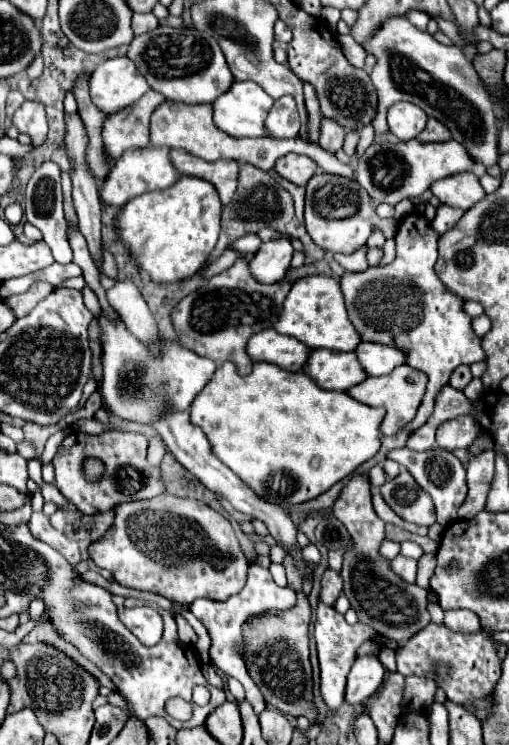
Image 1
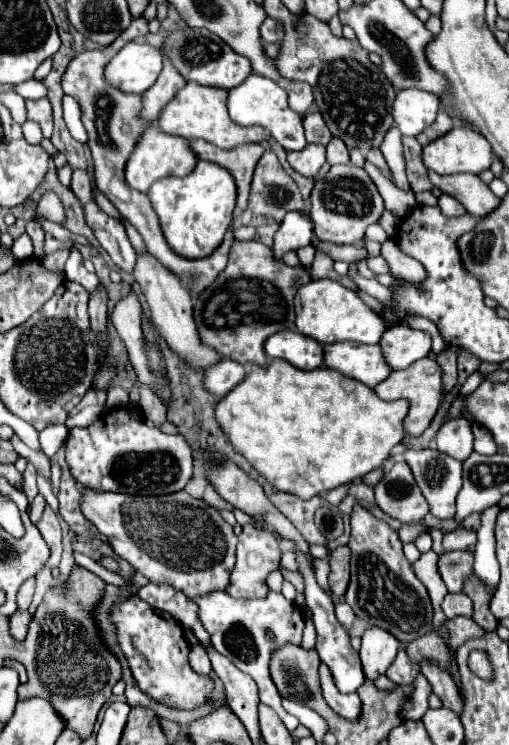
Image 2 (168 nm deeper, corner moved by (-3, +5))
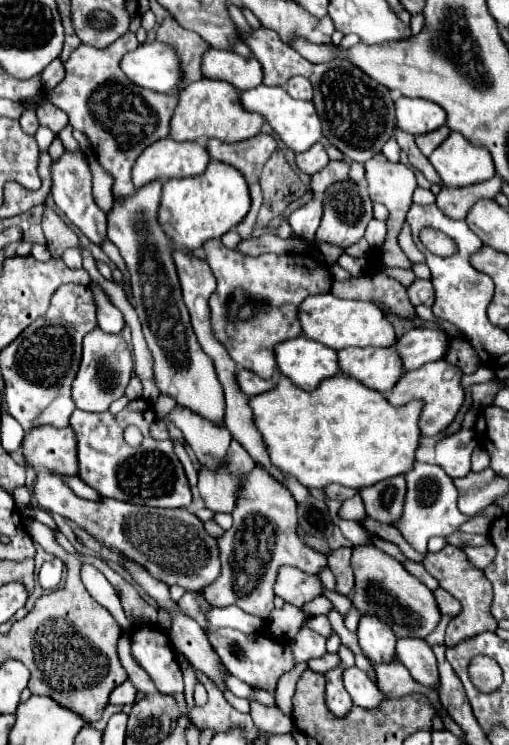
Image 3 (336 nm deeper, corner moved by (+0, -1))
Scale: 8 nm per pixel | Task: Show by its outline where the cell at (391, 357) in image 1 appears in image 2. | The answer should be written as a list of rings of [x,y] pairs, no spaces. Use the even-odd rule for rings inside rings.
[[[405,324],[387,328],[379,344],[383,348],[387,362],[395,370],[407,368],[419,358],[429,356],[431,352],[431,336],[423,330],[413,330]]]

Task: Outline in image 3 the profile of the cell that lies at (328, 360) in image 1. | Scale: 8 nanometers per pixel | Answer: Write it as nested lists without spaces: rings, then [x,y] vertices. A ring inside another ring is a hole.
[[[344,348],[338,350],[340,372],[364,386],[386,394],[402,376],[396,350],[390,348]]]

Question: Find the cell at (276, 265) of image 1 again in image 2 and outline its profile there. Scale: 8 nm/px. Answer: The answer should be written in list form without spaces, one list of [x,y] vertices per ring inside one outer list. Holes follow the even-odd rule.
[[[287,212],[281,228],[275,234],[275,256],[283,256],[289,250],[309,246],[313,242],[313,224],[307,212]]]

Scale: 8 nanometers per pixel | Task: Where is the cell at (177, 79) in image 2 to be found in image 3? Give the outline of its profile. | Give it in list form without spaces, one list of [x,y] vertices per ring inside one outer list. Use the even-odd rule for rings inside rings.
[[[164,20],[164,24],[156,30],[156,40],[172,46],[180,62],[182,82],[180,82],[180,88],[174,90],[172,94],[178,94],[188,84],[202,78],[200,56],[204,54],[204,50],[208,50],[208,44],[204,44],[204,40],[198,34],[184,30],[180,24],[176,24],[176,20]]]

